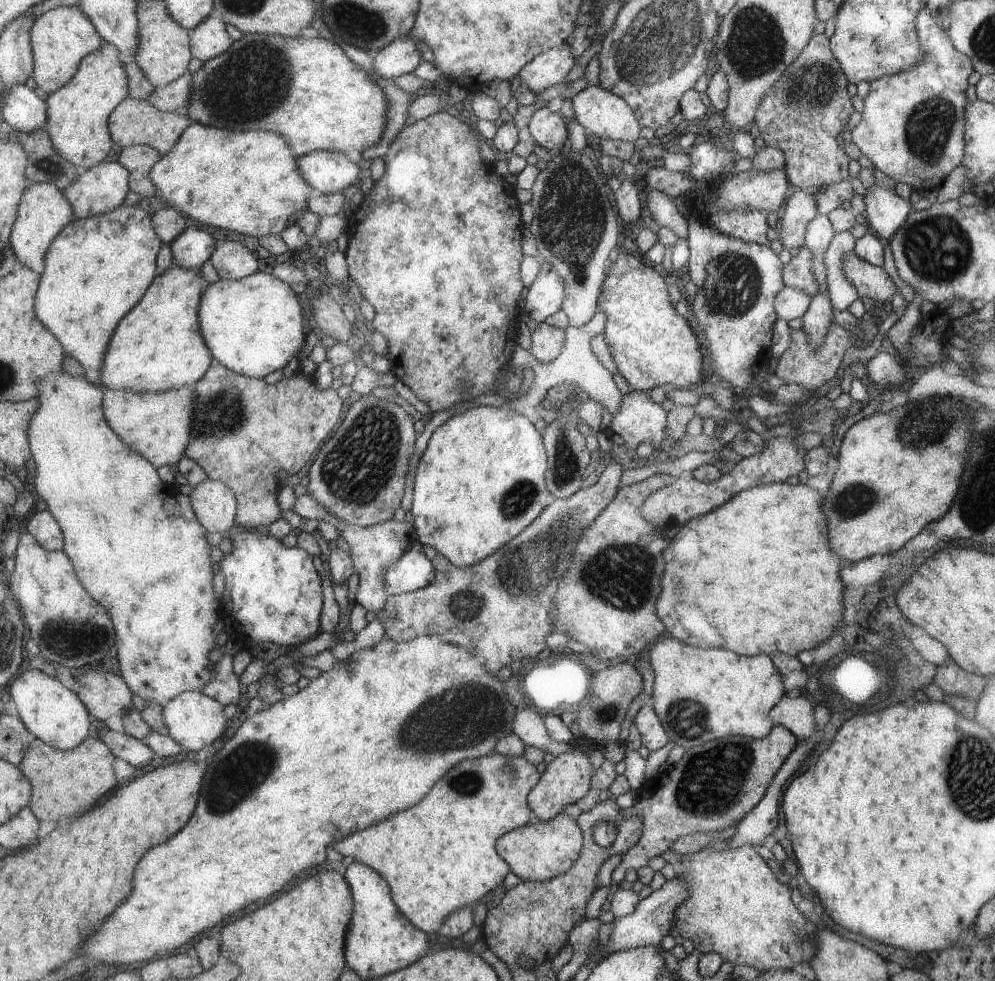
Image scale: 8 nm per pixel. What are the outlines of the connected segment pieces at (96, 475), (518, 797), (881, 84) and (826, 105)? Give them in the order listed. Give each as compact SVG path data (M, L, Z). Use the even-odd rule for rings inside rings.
M61 372L42 380L42 394L38 396L40 409L35 413L30 424L30 447L36 462L34 486L35 491L44 499L49 510L54 513L64 532L66 541L64 551L70 556L74 564L77 576L82 580L82 585L87 588L91 598L95 598L99 604L103 604L113 620L115 620L115 648L113 654L120 662L120 674L127 681L134 694L139 695L146 702L153 701L158 705L167 706L176 696L185 691L199 691L209 684L214 677L213 667L209 653L218 647L218 638L215 626L219 622L219 598L213 584L215 573L213 572L213 550L207 540L208 530L201 524L190 495L179 494L177 486L161 480L157 467L151 464L141 453L135 452L116 432L106 419L104 412L105 390L99 385L93 384L85 376L78 377Z
M493 752L490 755L478 759L463 761L459 765L459 768L453 768L451 772L447 772L447 776L445 776L439 784L435 784L435 788L429 792L429 796L423 798L417 806L409 808L407 812L399 812L399 814L387 818L383 824L379 824L379 826L375 826L375 828L367 828L365 832L357 832L355 836L349 836L349 838L341 840L339 844L335 844L335 848L337 848L342 855L350 856L357 862L364 863L372 869L382 873L382 875L387 878L387 882L391 885L391 888L393 888L392 895L394 896L395 904L398 904L401 912L406 914L417 928L428 933L438 933L440 928L446 923L448 917L450 917L455 911L458 911L467 905L473 905L474 903L484 901L484 896L488 892L491 892L491 890L494 890L494 888L497 888L497 886L501 886L503 882L505 882L505 878L509 876L509 872L512 872L511 865L498 853L497 840L502 838L502 836L506 835L508 832L532 822L534 817L532 810L530 809L529 800L525 800L525 796L529 796L530 788L533 788L535 784L538 783L539 779L540 776L537 774L535 766L529 764L529 762L527 762L522 756L508 757L504 754ZM503 767L510 767L510 769L514 771L514 779L510 784L502 784L498 777L498 771Z
M923 8L919 12L916 20L916 28L918 35L918 43L922 48L922 56L925 55L926 59L921 60L921 64L917 67L908 69L907 71L901 71L897 75L889 75L881 79L875 79L869 84L869 92L865 96L863 101L863 110L860 112L859 123L851 127L847 135L847 140L851 141L860 150L860 154L866 156L871 162L874 168L879 169L885 176L889 176L895 183L906 184L912 190L915 190L921 194L931 195L935 188L938 187L942 180L955 168L961 164L964 156L965 149L963 146L963 108L967 107L967 100L965 100L965 88L967 88L967 78L971 74L971 70L974 69L973 61L970 57L965 56L962 52L951 44L948 33L938 27L938 22L927 12L926 8Z
M823 33L811 36L802 52L762 96L751 122L758 126L758 136L765 145L783 152L787 182L810 193L847 176L847 156L837 146L837 134L853 108L845 90L847 80L842 65L837 64L829 43Z

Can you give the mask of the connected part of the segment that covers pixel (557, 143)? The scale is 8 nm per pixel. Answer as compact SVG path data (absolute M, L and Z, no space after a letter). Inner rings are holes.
M547 107L534 110L528 120L528 131L534 142L547 151L560 150L567 138L565 122Z

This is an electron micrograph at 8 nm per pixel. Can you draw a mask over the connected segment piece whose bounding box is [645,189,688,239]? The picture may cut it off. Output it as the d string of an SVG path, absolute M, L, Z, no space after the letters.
M646 189L645 205L650 210L652 220L659 227L671 228L677 239L686 238L688 233L686 220L675 210L673 200L667 200L663 194L654 189Z

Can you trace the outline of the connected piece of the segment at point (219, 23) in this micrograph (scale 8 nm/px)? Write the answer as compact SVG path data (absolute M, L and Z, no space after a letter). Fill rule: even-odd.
M215 14L191 30L192 55L204 63L227 52L234 40L225 24L223 18Z

